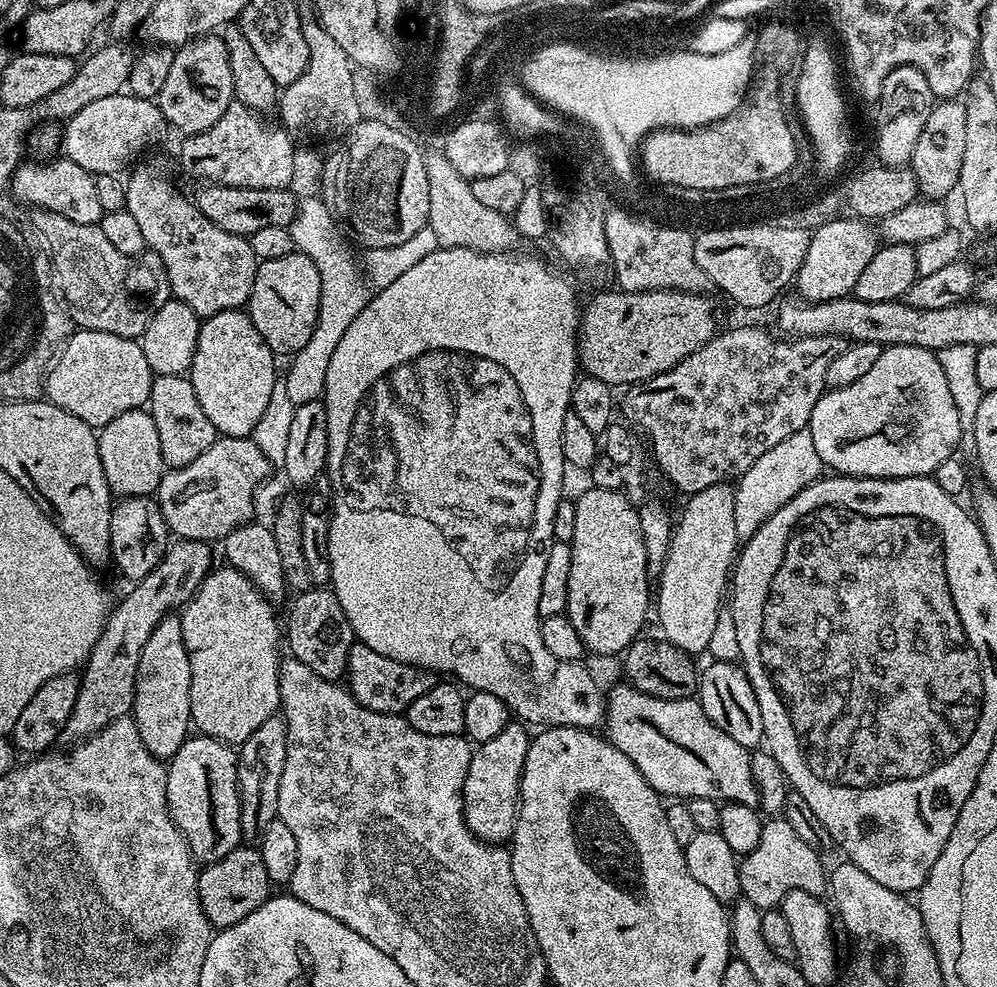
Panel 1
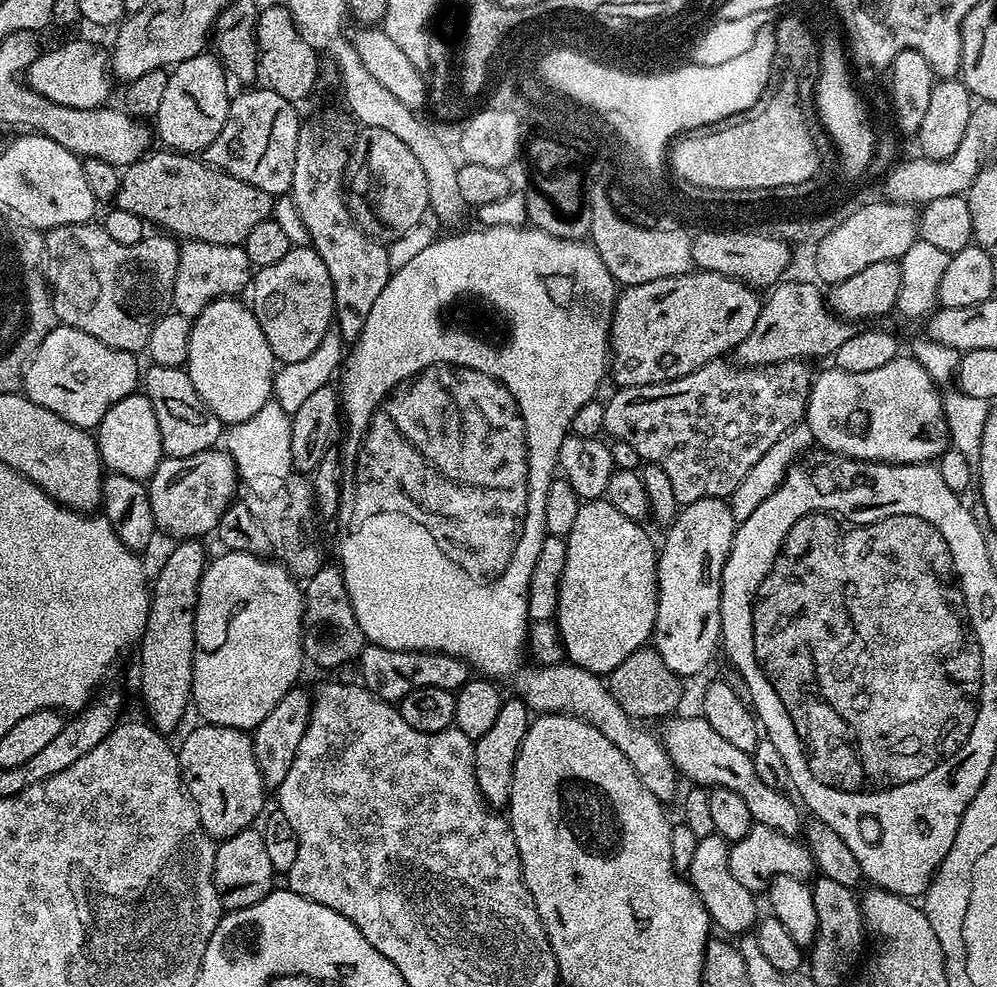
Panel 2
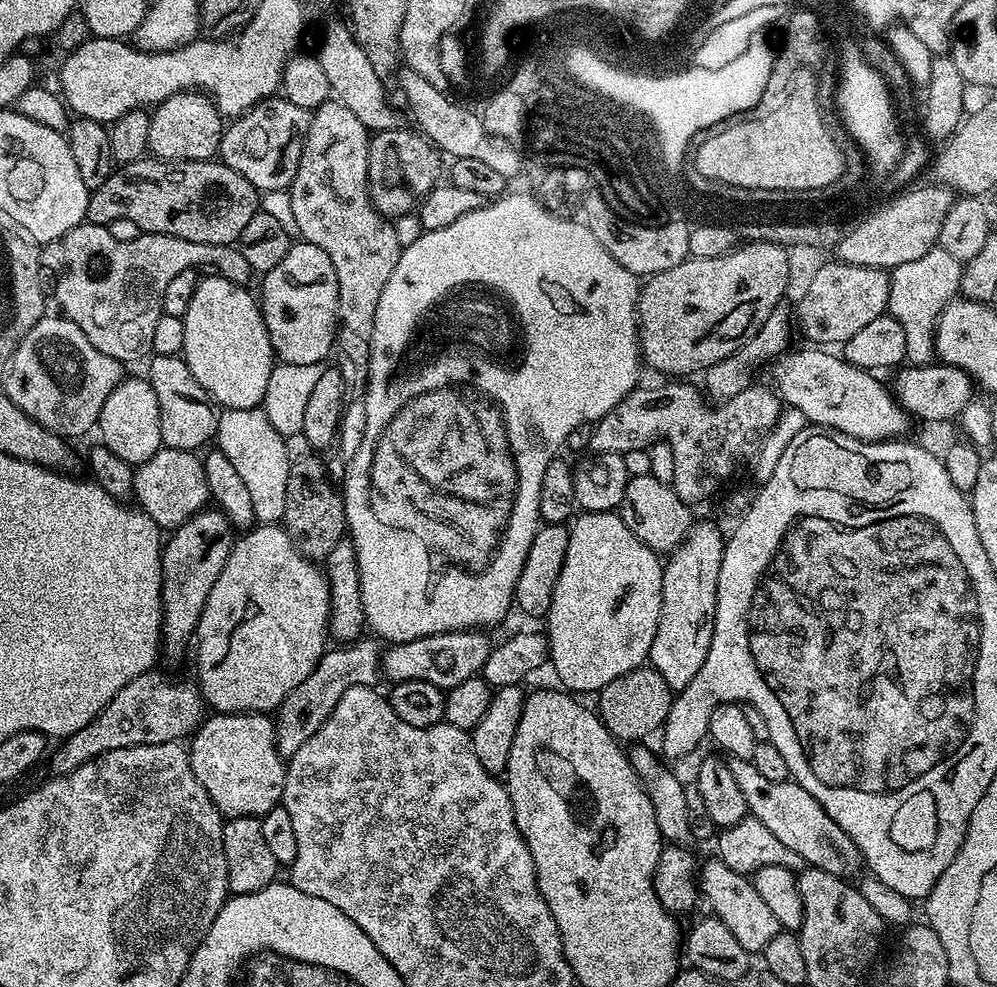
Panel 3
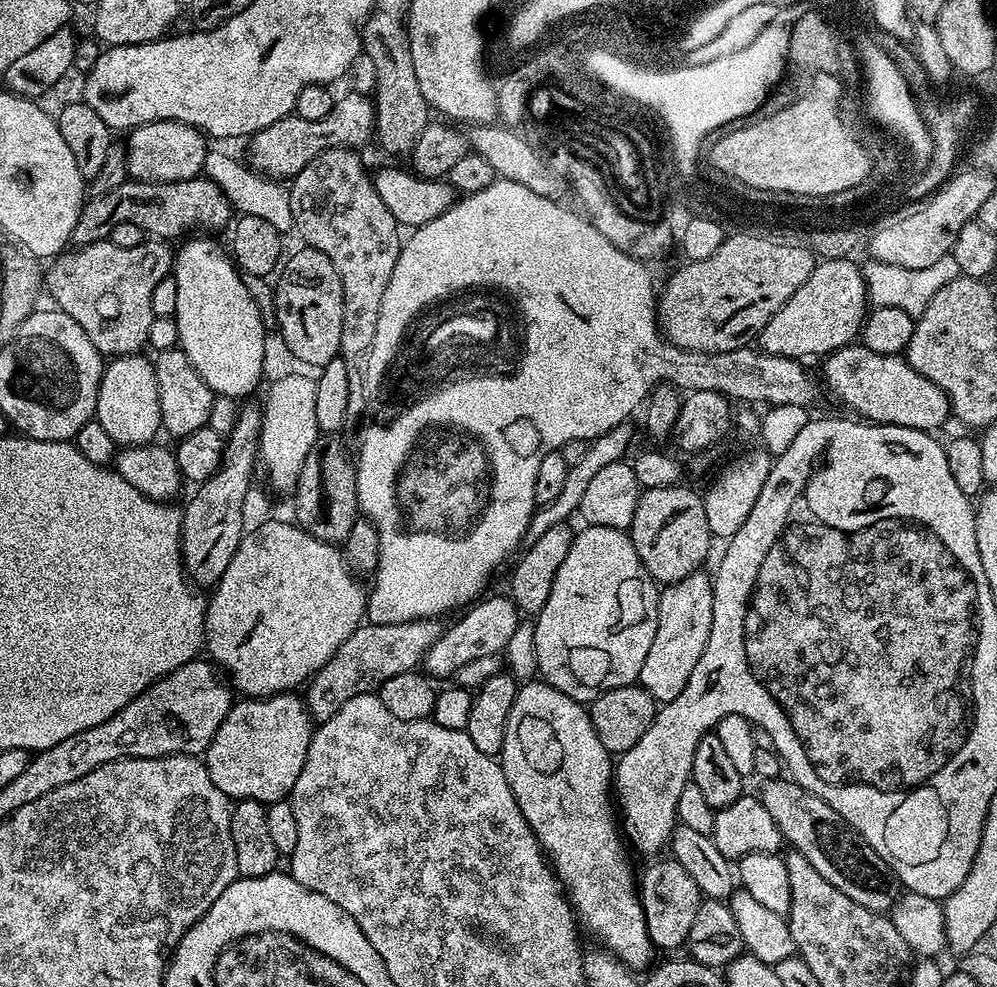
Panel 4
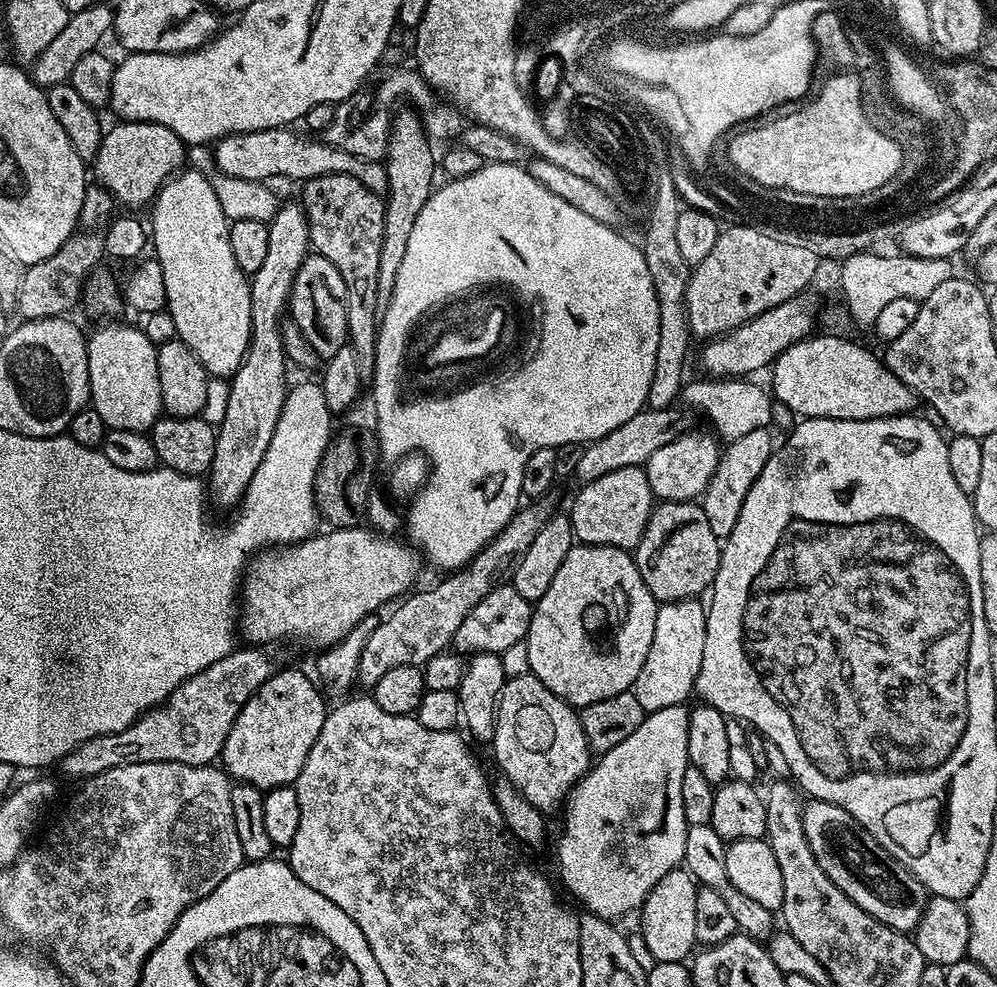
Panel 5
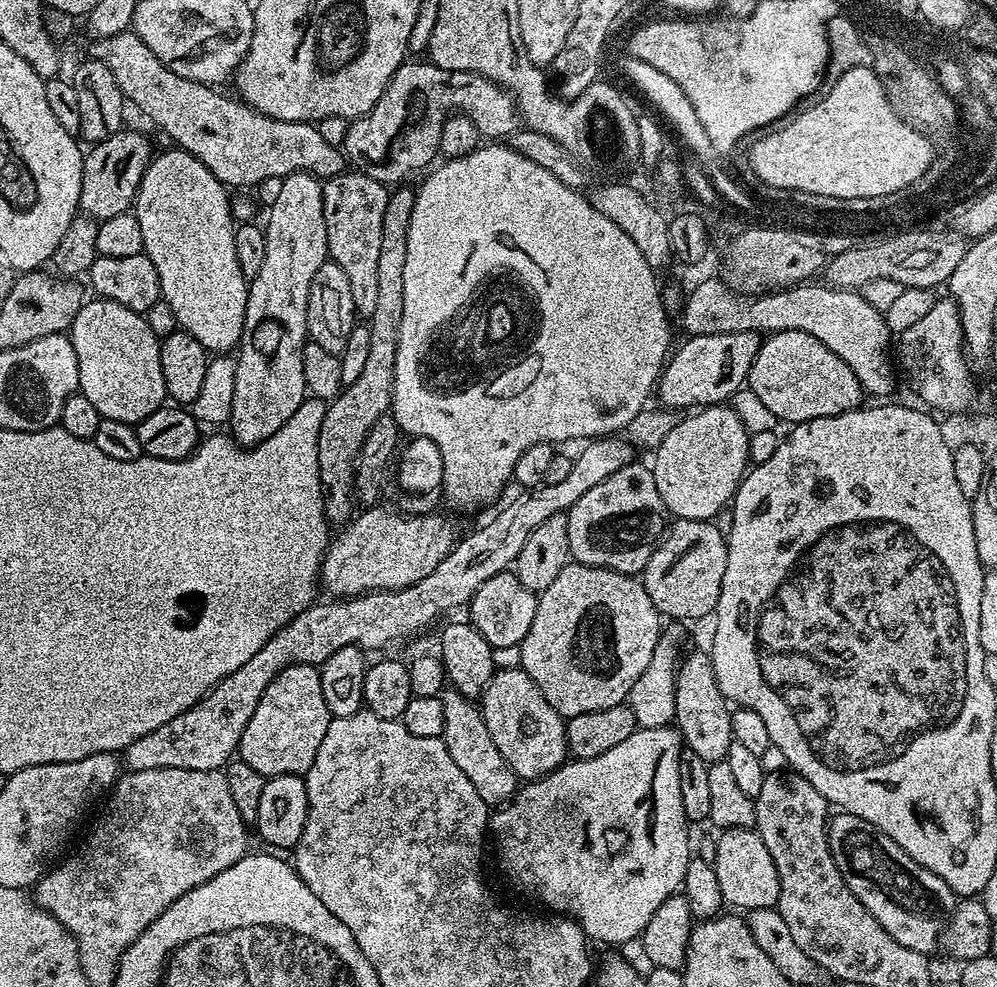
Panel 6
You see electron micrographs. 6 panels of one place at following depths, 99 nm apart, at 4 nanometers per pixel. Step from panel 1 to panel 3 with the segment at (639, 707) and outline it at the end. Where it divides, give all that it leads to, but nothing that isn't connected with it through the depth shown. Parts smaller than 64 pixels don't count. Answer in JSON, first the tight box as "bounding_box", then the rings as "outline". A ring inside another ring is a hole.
{"bounding_box":[728,758,862,878],"outline":[[[732,758],[728,760],[728,765],[730,774],[734,774],[738,787],[742,789],[751,816],[758,818],[758,822],[762,822],[762,826],[766,826],[770,834],[778,838],[778,842],[783,842],[794,850],[794,854],[801,856],[805,865],[821,868],[841,878],[855,877],[861,871],[862,857],[850,834],[846,834],[846,830],[842,830],[842,826],[838,826],[838,822],[834,822],[826,810],[822,810],[819,802],[801,784],[791,778],[770,782],[762,778],[760,771],[754,770],[751,760]]]}

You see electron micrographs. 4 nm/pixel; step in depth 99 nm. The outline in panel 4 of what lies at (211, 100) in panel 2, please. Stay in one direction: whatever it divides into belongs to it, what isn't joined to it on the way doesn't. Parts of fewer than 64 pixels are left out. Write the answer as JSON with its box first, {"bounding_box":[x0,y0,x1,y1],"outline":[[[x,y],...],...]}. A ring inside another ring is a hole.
{"bounding_box":[127,120,210,184],"outline":[[[159,120],[131,129],[127,136],[128,174],[133,180],[145,180],[155,184],[182,182],[195,180],[204,171],[210,140],[194,126],[173,120]]]}

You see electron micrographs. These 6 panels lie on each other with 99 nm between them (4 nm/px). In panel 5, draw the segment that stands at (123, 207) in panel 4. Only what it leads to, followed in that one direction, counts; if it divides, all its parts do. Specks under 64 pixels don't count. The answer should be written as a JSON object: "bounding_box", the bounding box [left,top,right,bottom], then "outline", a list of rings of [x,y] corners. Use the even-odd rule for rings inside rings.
{"bounding_box":[16,231,105,320],"outline":[[[77,231],[61,248],[54,250],[50,258],[25,267],[16,299],[16,312],[22,314],[24,320],[41,320],[71,313],[68,311],[82,300],[82,278],[87,277],[105,256],[104,238],[99,231]]]}

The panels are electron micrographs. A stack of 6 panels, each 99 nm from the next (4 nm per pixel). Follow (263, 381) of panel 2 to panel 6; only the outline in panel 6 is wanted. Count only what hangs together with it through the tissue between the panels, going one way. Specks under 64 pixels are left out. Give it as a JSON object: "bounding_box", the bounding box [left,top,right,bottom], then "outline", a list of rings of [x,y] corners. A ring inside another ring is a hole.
{"bounding_box":[134,146,249,354],"outline":[[[175,146],[169,149],[161,156],[153,155],[136,195],[134,211],[138,226],[142,226],[143,253],[154,262],[154,270],[158,270],[160,295],[170,310],[174,310],[177,325],[198,338],[210,354],[228,354],[240,343],[249,286],[242,270],[238,270],[238,258],[234,255],[237,225],[232,218],[230,192],[198,158]]]}

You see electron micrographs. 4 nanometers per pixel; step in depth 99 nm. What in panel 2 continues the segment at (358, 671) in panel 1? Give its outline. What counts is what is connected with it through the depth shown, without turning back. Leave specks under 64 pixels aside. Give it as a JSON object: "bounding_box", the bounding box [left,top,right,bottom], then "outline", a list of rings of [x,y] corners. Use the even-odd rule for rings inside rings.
{"bounding_box":[358,643,470,702],"outline":[[[365,643],[360,651],[358,665],[363,687],[373,692],[379,700],[399,702],[410,690],[434,686],[438,690],[455,692],[470,678],[470,669],[465,660],[441,652],[403,652],[386,650],[377,644]]]}

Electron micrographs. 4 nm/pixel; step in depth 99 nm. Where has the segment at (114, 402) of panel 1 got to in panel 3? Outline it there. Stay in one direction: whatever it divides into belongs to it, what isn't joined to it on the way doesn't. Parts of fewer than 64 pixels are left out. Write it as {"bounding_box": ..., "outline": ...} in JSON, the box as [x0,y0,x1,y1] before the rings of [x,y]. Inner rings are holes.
{"bounding_box":[2,314,126,438],"outline":[[[62,314],[55,315],[44,315],[38,326],[22,338],[3,369],[2,392],[18,410],[46,426],[46,430],[73,438],[97,427],[106,398],[110,398],[112,391],[125,379],[126,371],[121,361],[94,347],[74,321]]]}

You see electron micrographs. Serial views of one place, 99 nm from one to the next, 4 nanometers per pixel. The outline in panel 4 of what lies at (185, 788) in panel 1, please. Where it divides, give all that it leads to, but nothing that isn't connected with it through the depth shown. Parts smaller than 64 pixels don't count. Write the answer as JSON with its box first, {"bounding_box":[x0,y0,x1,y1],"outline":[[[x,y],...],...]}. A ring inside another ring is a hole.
{"bounding_box":[202,691,314,806],"outline":[[[295,691],[281,692],[279,696],[240,698],[233,703],[222,726],[218,726],[218,734],[214,734],[210,746],[202,754],[204,765],[210,774],[210,782],[214,782],[214,786],[218,786],[222,794],[233,801],[257,800],[265,806],[291,797],[294,782],[298,782],[298,774],[302,774],[314,731],[305,701],[301,697],[299,700],[296,695]]]}

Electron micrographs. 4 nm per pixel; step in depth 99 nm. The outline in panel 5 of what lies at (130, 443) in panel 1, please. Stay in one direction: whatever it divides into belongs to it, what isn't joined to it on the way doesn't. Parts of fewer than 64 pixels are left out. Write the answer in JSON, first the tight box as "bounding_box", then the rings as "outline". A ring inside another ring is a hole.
{"bounding_box":[88,322,162,433],"outline":[[[104,322],[88,336],[90,407],[98,410],[105,429],[147,433],[162,415],[162,390],[158,386],[157,345],[146,338],[143,327]]]}

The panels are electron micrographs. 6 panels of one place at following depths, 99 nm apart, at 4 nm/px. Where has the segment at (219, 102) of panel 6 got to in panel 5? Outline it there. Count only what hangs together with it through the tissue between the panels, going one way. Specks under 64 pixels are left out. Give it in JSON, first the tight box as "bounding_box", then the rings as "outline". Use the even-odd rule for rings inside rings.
{"bounding_box":[214,126,388,197],"outline":[[[285,126],[224,136],[214,144],[215,171],[230,178],[265,182],[272,182],[275,176],[285,176],[288,180],[303,182],[326,174],[346,174],[350,178],[358,178],[358,182],[362,182],[362,186],[366,186],[366,190],[370,190],[375,196],[383,197],[387,193],[388,173],[381,161],[358,158],[358,154],[350,154],[350,150],[342,150],[322,138],[299,136],[292,131],[296,130]]]}

